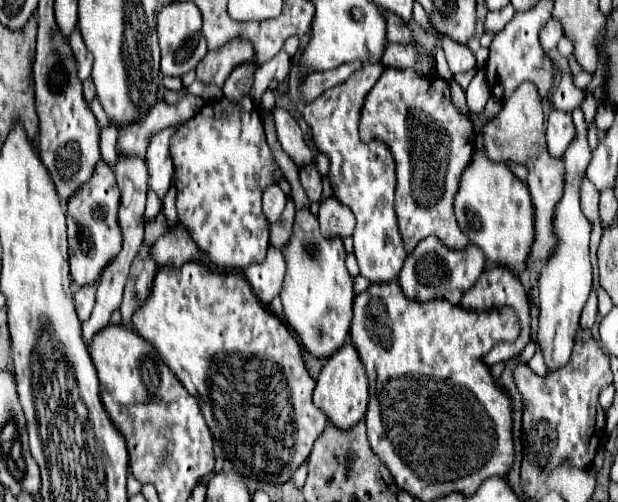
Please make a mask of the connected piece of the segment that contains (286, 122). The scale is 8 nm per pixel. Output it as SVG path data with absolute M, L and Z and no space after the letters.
M274 108L272 114L274 114L274 122L276 122L278 142L284 151L297 166L312 164L314 162L312 150L305 142L296 118L282 108Z

